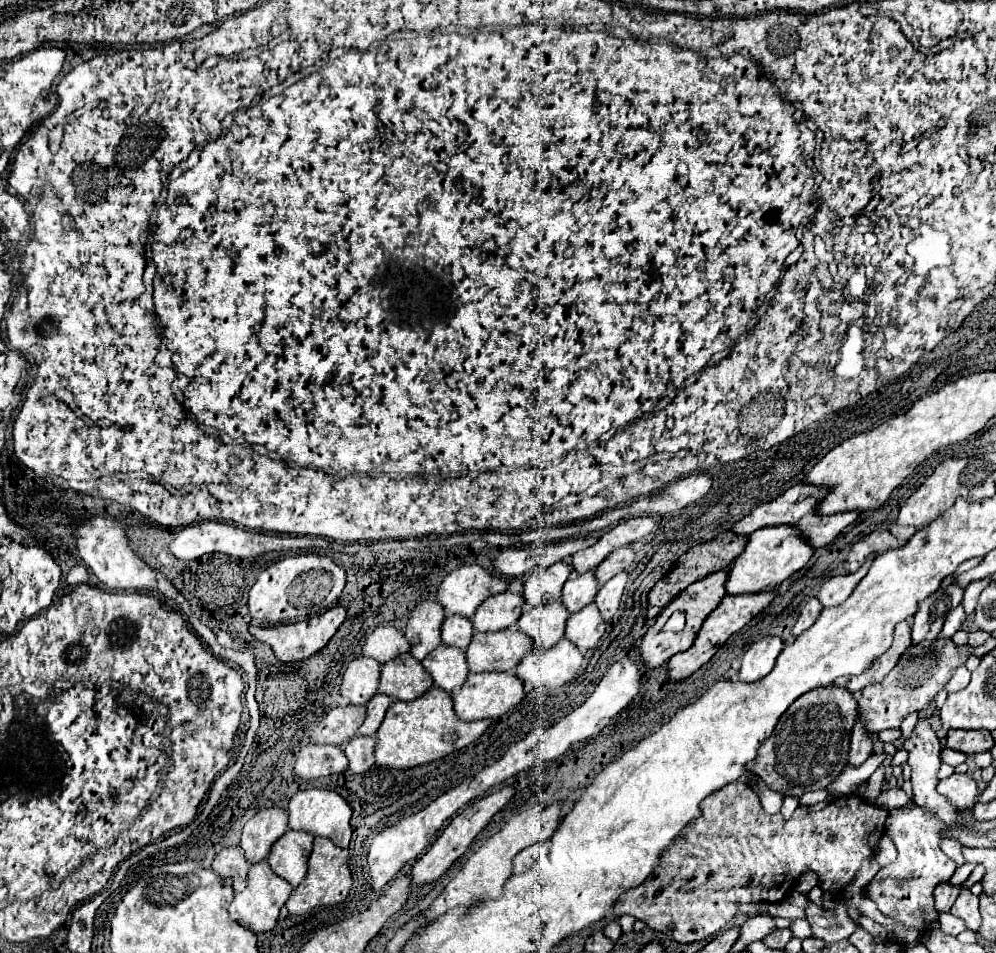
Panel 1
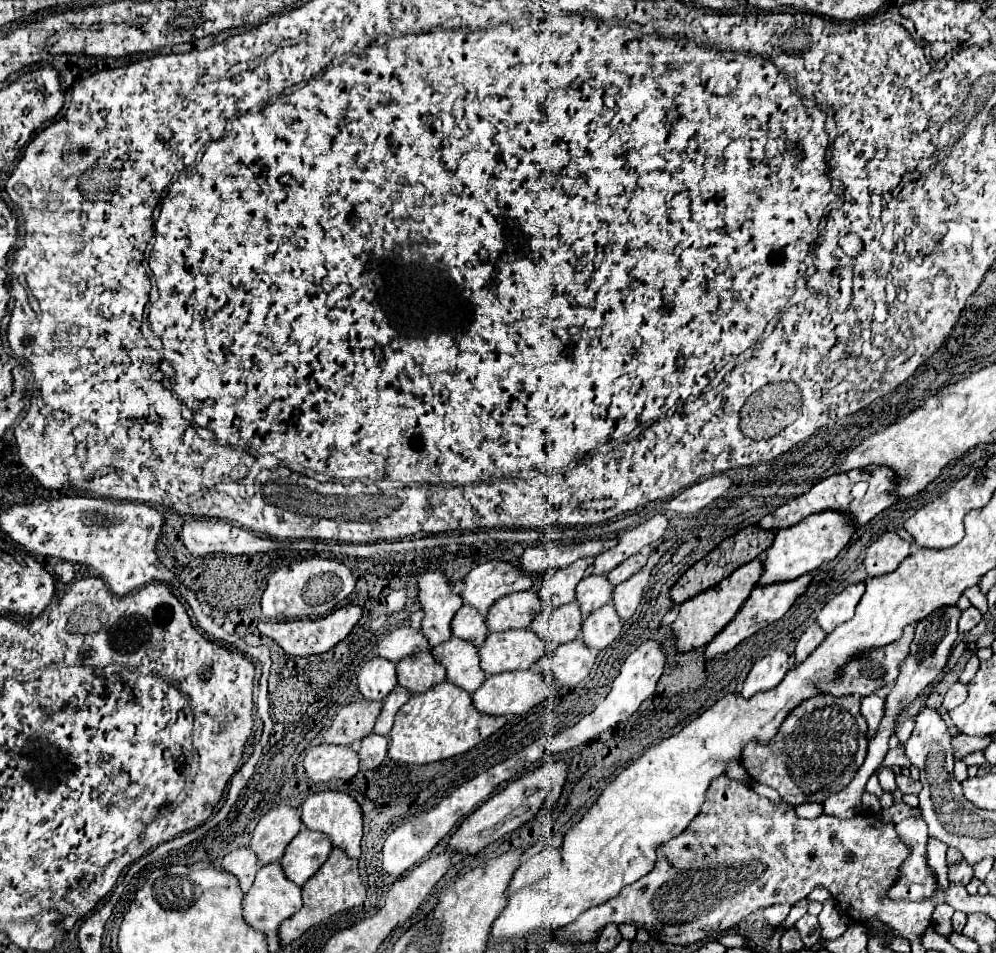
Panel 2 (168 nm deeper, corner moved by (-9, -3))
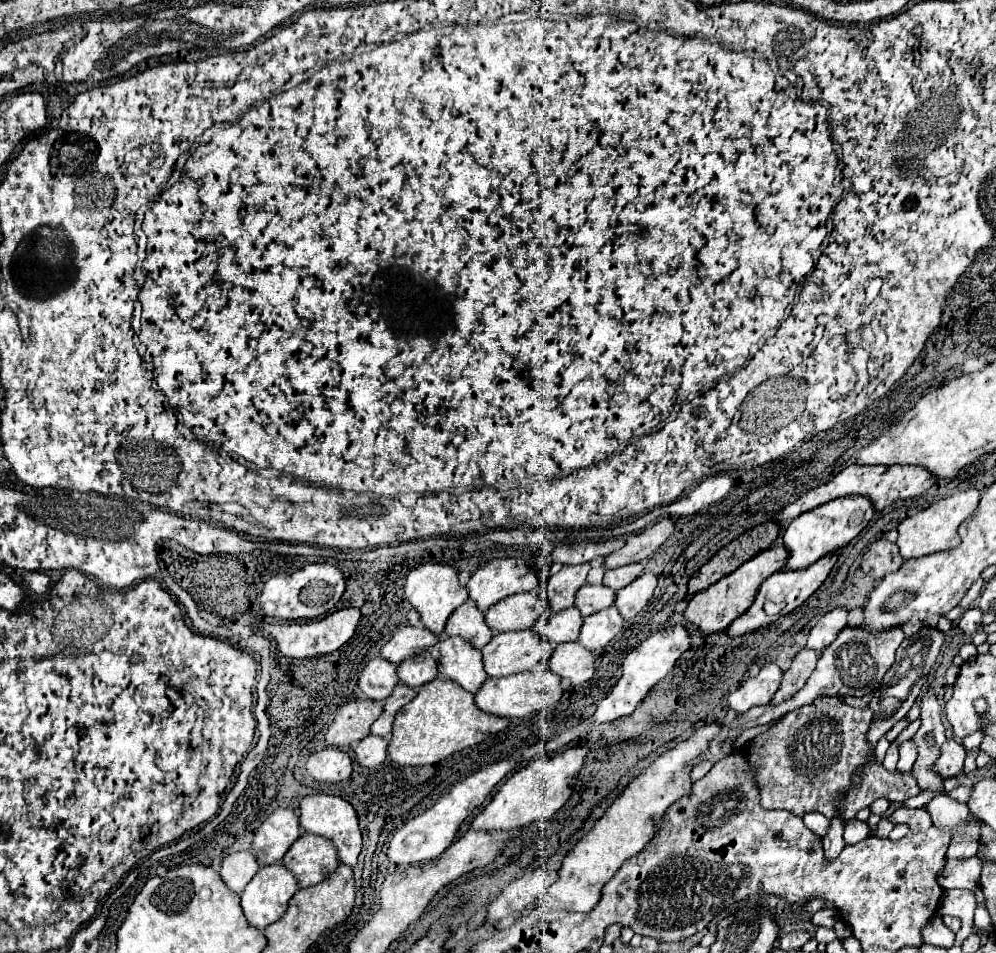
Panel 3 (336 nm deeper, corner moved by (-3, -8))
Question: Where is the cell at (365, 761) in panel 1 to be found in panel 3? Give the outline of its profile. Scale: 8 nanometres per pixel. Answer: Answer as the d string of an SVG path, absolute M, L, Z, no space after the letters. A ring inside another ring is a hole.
M367 736L359 742L359 746L355 748L355 756L357 756L357 762L363 766L363 768L375 768L379 766L385 756L387 756L387 740L381 738L381 736Z

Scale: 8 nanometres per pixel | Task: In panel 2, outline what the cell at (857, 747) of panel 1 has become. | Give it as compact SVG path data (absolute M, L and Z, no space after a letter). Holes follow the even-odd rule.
M875 693L869 697L863 697L861 713L869 725L869 731L867 731L867 739L869 739L875 735L875 729L879 729L879 721L883 721L883 699Z

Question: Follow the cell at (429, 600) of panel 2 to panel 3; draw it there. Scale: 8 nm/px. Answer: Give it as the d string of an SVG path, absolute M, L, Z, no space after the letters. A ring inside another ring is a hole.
M423 564L415 568L405 582L405 598L413 604L413 608L421 614L421 622L433 630L435 634L441 634L445 628L447 618L453 614L455 608L459 608L467 598L469 592L465 586L459 584L457 572L451 566L441 566L441 564Z

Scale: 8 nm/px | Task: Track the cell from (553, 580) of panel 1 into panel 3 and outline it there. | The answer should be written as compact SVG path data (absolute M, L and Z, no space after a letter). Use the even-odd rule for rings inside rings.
M589 564L563 566L557 574L549 578L547 596L549 596L549 606L553 612L561 612L573 606L575 592L585 584L589 568L591 568Z

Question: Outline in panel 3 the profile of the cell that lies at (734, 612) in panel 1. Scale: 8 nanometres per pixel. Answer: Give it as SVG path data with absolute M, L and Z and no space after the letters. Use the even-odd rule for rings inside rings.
M837 552L837 554L827 554L825 558L821 558L821 562L815 562L813 566L807 566L805 570L781 570L781 572L771 574L771 576L761 584L761 588L759 588L759 592L757 592L757 598L755 598L755 602L751 604L751 608L749 608L745 614L741 614L737 620L731 622L731 626L727 628L727 634L729 634L729 636L741 636L741 634L753 632L753 630L763 628L763 626L775 622L777 618L789 614L789 612L795 610L797 606L801 606L801 604L825 582L825 578L829 576L829 572L831 572L831 568L835 566L837 558L839 558L839 552Z

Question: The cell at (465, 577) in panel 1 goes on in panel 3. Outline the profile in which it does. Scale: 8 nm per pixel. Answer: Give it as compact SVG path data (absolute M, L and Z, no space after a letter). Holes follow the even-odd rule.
M503 558L491 560L483 568L479 568L471 576L467 590L469 598L477 602L481 612L485 612L499 600L519 592L529 592L537 584L539 576L521 558Z

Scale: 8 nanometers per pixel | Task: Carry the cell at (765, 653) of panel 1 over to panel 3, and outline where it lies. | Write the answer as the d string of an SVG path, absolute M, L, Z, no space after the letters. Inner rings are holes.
M765 664L755 678L747 678L733 694L729 694L729 708L737 714L745 714L753 706L769 704L779 688L783 672L775 664Z

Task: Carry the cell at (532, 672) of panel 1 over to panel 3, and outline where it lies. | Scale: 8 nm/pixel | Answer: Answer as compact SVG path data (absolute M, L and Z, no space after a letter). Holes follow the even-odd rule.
M579 642L559 644L551 656L551 670L571 684L583 684L593 678L595 656Z

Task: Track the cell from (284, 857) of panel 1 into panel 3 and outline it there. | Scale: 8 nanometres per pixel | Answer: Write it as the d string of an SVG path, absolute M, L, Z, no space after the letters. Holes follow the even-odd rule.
M303 834L289 848L283 864L295 874L301 888L315 886L329 878L339 866L337 848L323 836Z

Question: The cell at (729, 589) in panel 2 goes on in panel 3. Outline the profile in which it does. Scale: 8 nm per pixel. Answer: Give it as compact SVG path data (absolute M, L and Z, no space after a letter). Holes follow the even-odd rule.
M771 546L763 552L759 552L757 556L753 556L751 560L747 560L745 564L741 564L735 572L723 576L719 582L711 584L709 588L697 592L687 610L685 610L685 618L689 622L693 622L703 634L713 634L713 632L723 632L729 628L729 624L739 618L755 600L755 594L761 586L761 582L771 576L777 570L785 568L785 558L789 558L789 550L785 550L785 546Z

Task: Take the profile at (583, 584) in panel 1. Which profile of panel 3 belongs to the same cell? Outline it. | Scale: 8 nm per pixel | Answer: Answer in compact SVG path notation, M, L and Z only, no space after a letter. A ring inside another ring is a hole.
M585 584L577 590L575 606L581 610L583 616L591 616L599 610L605 610L607 606L613 606L615 602L615 590L603 586L603 584Z

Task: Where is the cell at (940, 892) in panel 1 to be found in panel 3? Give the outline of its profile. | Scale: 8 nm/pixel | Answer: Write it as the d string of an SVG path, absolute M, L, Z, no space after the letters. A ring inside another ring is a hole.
M967 826L963 830L953 832L953 838L947 850L947 860L971 858L977 854L977 848L979 848L979 826Z

